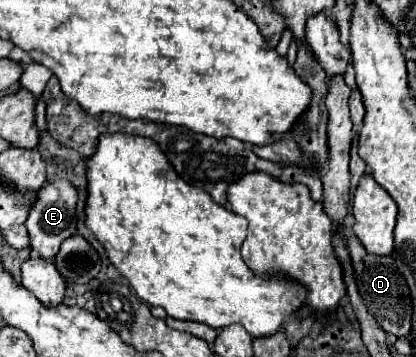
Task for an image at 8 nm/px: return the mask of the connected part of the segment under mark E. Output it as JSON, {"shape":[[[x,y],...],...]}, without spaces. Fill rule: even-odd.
{"shape":[[[56,180],[48,182],[38,190],[38,198],[32,204],[32,210],[26,220],[26,228],[30,232],[30,244],[32,248],[44,258],[54,260],[54,256],[60,250],[60,244],[76,234],[76,204],[78,204],[78,190],[68,180]]]}

